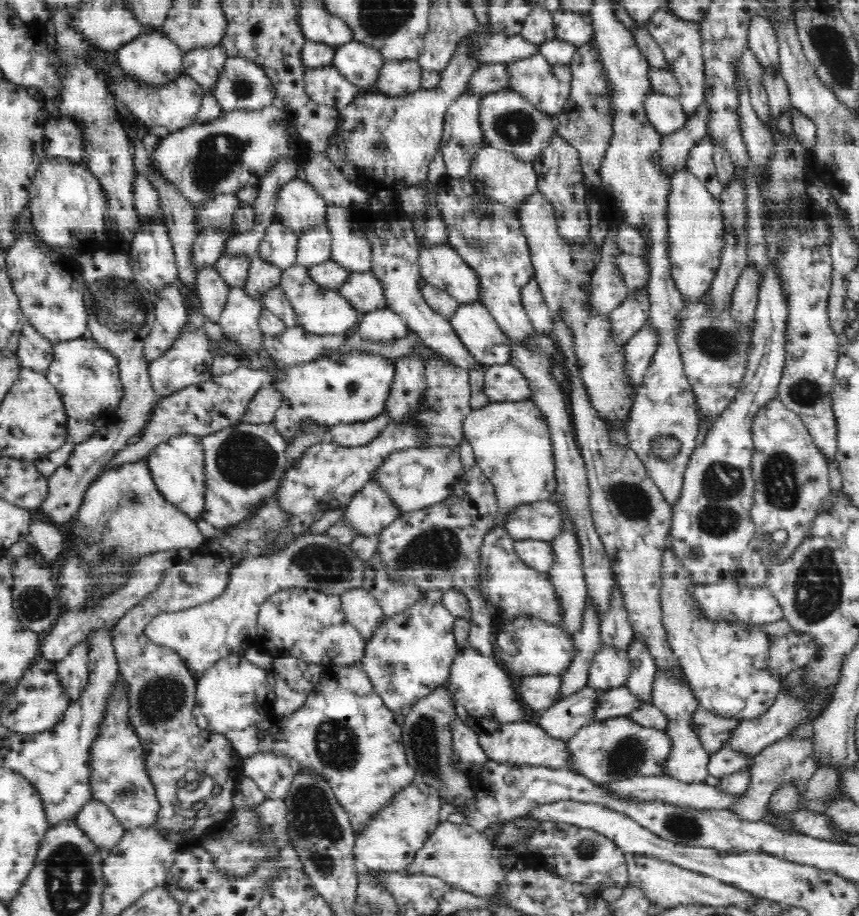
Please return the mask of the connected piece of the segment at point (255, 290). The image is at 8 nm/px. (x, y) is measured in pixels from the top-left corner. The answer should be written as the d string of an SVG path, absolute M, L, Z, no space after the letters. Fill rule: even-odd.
M258 255L251 257L248 278L245 282L244 291L261 300L263 294L271 288L278 287L283 270Z

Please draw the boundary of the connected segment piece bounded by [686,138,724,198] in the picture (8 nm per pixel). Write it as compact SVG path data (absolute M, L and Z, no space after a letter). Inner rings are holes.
M704 138L692 147L686 158L686 170L697 177L714 198L721 198L724 188L714 165L714 146L711 140Z

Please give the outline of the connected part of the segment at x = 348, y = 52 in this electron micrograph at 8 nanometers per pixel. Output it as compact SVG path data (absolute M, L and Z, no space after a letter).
M352 40L335 49L333 66L359 90L371 91L384 65L374 49Z

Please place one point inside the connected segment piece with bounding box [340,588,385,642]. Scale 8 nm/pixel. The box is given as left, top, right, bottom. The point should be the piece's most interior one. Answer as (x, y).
(362, 611)

